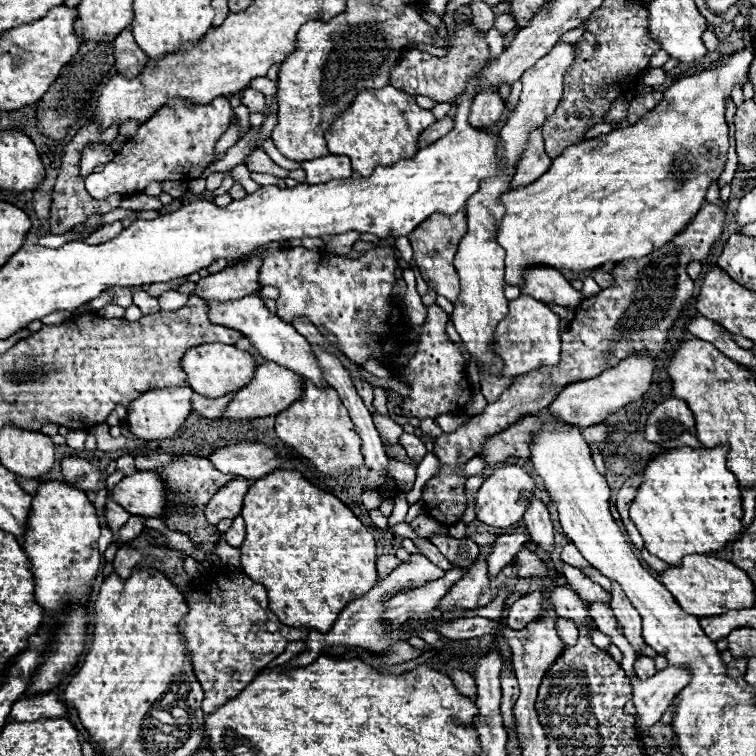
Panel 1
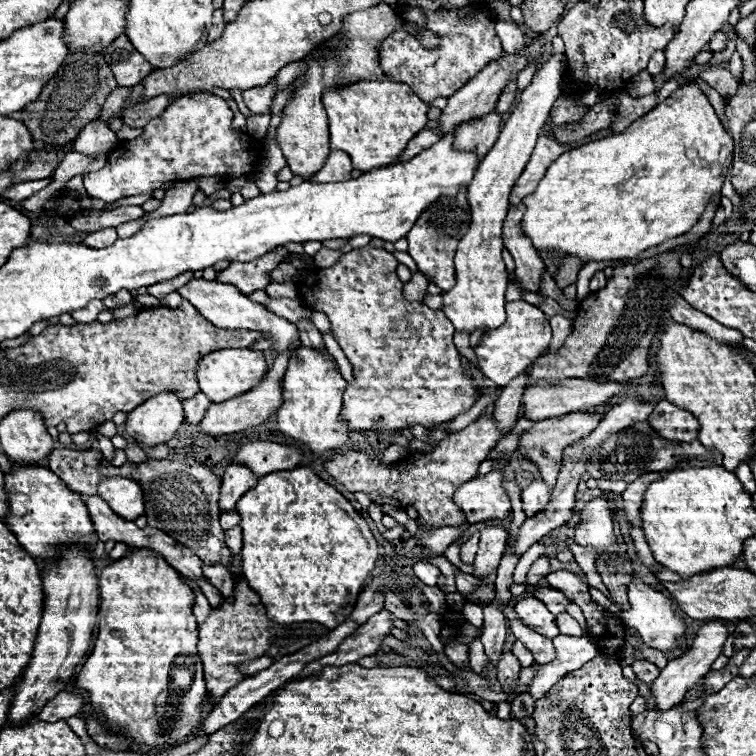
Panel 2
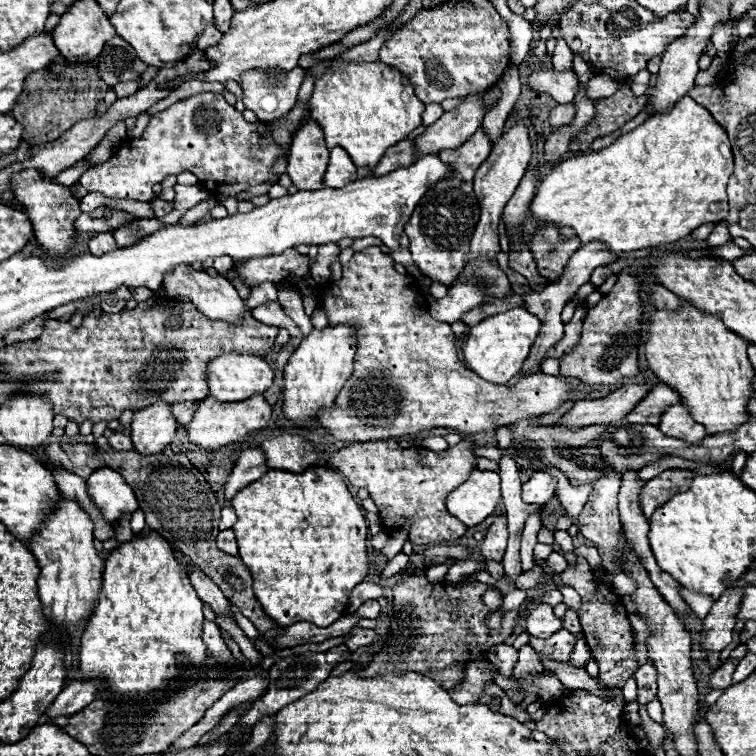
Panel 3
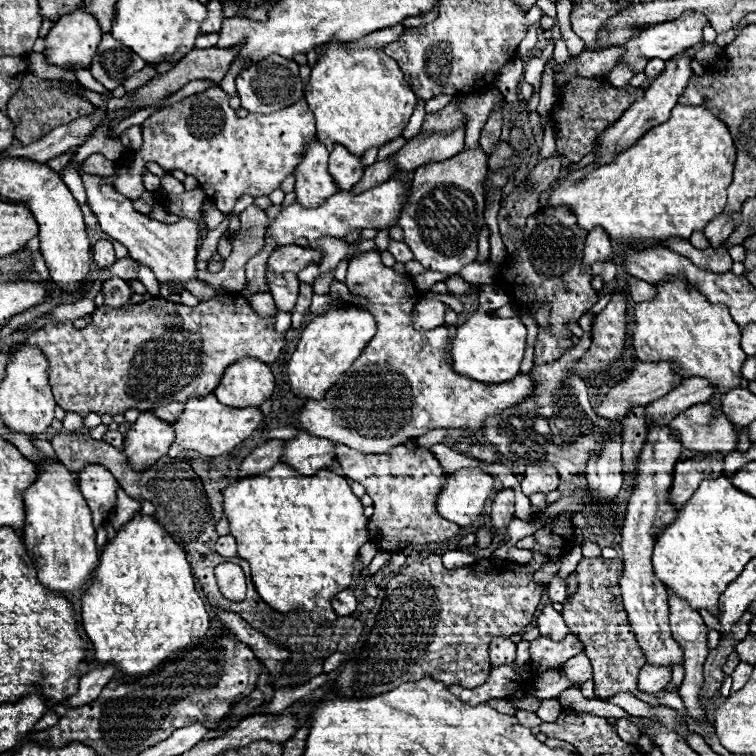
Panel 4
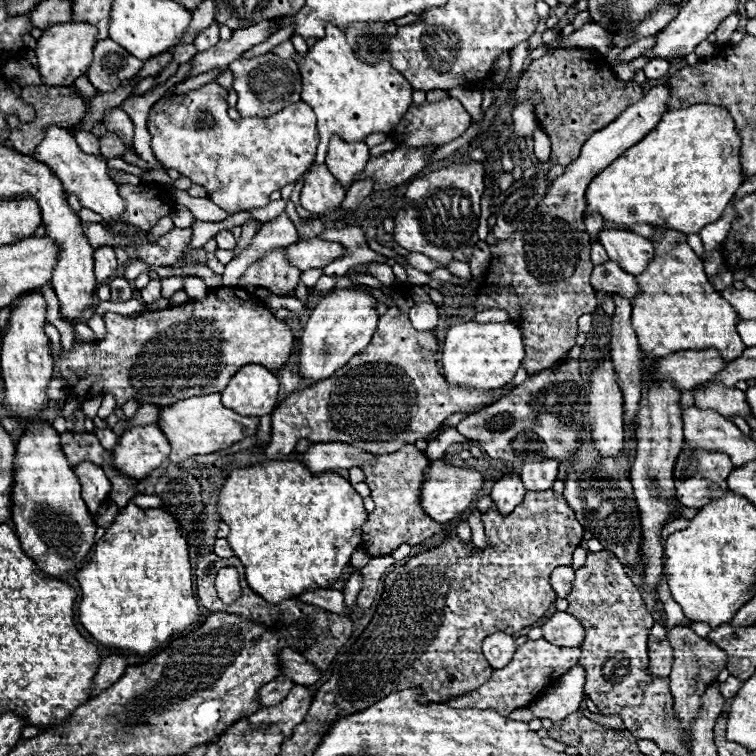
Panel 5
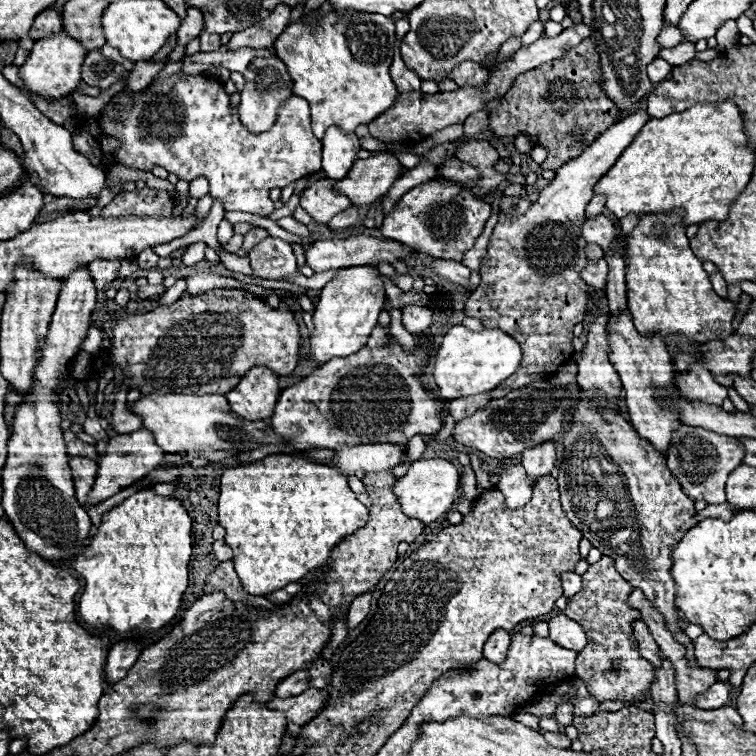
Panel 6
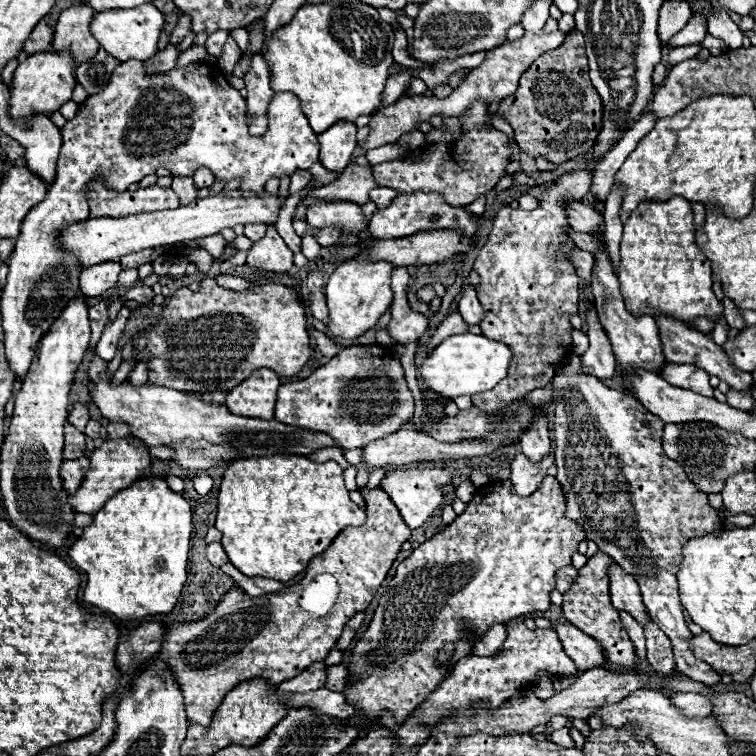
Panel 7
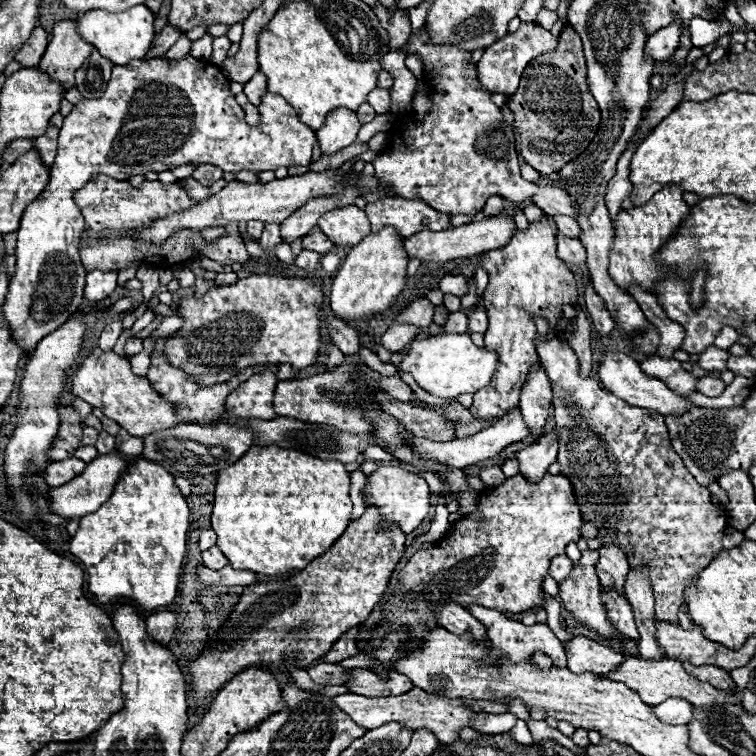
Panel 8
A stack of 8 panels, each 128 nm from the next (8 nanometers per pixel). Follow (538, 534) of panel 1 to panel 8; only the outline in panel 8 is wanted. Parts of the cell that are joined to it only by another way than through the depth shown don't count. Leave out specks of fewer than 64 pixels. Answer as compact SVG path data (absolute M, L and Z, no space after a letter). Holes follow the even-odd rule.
M536 366L528 376L520 396L520 410L530 430L530 442L536 442L542 436L542 428L546 424L546 418L550 416L550 398L552 398L550 380L544 368Z

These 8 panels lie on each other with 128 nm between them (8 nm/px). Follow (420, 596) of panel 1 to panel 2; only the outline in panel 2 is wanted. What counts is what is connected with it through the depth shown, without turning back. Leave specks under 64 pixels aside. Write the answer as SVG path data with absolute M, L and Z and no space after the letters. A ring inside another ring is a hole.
M382 610L374 616L368 618L368 622L364 622L358 632L350 638L346 638L338 650L334 654L328 654L320 660L314 660L310 662L302 672L300 676L296 678L304 678L304 676L310 676L310 674L316 674L320 672L324 666L344 666L344 664L352 664L364 656L372 656L376 654L376 650L380 648L384 636L390 634L390 630L394 628L394 616L388 612L388 610Z

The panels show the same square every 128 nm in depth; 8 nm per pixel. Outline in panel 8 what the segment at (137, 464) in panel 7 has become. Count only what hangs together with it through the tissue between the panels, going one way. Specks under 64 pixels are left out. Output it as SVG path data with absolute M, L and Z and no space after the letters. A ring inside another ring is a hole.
M112 450L108 454L102 454L98 458L94 458L92 462L88 462L84 474L76 476L72 482L58 486L58 488L50 488L50 506L58 516L64 518L82 518L86 514L96 512L110 496L112 490L116 486L116 482L120 480L118 476L122 476L128 468L128 462L124 458L124 454L120 454L118 450Z

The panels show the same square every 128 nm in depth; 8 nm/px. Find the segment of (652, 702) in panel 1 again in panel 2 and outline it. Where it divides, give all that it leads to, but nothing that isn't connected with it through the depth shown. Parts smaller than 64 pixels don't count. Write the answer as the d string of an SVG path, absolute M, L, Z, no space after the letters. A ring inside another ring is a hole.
M708 622L698 630L698 634L694 638L694 644L684 652L684 656L668 661L666 667L662 668L660 676L650 686L650 694L652 694L652 698L656 698L656 706L654 706L656 712L670 710L678 702L684 700L686 692L692 686L696 686L698 680L704 678L710 672L710 666L718 658L718 654L722 652L722 646L724 646L726 638L728 638L728 628L726 628L724 622Z

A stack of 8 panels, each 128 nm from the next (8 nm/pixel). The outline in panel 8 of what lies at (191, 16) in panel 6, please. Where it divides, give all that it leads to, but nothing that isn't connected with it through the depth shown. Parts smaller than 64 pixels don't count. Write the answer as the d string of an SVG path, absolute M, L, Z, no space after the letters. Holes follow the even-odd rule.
M166 26L160 34L156 34L154 42L152 42L152 48L148 50L146 58L160 58L164 52L168 52L172 48L172 44L182 36L182 32L174 26Z

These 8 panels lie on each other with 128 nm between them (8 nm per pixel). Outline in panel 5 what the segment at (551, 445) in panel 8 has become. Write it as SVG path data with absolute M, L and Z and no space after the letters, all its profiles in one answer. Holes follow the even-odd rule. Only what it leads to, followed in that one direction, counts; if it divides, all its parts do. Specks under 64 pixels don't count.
M504 474L492 488L490 496L502 516L508 516L524 500L524 484L518 474Z

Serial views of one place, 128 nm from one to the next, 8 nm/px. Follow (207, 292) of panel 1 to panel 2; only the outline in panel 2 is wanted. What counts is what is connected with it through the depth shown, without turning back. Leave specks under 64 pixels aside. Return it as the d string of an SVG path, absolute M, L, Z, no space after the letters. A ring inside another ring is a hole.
M284 248L272 250L272 254L264 254L264 258L256 258L256 262L232 262L226 270L218 272L216 282L232 284L242 294L252 294L256 290L264 290L270 284L270 272L282 260L296 260L300 256L290 254Z

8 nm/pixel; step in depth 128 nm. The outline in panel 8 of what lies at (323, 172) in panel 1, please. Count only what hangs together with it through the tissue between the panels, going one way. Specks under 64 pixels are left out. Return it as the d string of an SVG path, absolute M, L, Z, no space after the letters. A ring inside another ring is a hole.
M332 110L324 126L316 130L322 154L334 154L350 146L356 140L360 126L362 124L358 122L356 114L352 114L352 110Z

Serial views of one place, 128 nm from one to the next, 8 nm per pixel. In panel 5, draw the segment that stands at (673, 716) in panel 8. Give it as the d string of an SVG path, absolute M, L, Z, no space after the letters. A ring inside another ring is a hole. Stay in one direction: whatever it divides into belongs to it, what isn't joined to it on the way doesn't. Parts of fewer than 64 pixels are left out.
M730 676L724 684L720 684L720 692L722 692L722 696L724 696L724 700L728 700L728 698L732 698L732 696L736 696L736 692L742 688L742 680L738 680L738 678L734 678L734 676Z

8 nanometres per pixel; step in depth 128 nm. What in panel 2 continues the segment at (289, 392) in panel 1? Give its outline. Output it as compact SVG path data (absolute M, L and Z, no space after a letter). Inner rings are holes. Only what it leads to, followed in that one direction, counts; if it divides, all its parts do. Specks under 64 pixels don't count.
M284 354L276 356L274 366L270 368L270 372L264 374L262 382L254 390L248 390L246 394L234 396L234 398L226 400L226 402L220 402L220 404L212 404L208 408L204 420L200 422L200 430L204 434L210 434L210 436L222 436L222 434L232 434L232 432L248 430L248 428L258 426L264 420L268 420L268 416L282 406L282 392L284 392L282 390L282 382L284 382L286 368L288 368L288 356L284 356Z

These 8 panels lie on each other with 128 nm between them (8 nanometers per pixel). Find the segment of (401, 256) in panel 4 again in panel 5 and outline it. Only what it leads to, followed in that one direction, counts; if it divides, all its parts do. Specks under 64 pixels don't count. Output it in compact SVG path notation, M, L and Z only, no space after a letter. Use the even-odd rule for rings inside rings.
M410 252L410 254L406 256L406 260L408 260L410 266L414 266L416 270L422 270L422 272L432 272L434 268L438 268L436 262L432 262L430 258L424 258L422 254L416 254L416 252Z

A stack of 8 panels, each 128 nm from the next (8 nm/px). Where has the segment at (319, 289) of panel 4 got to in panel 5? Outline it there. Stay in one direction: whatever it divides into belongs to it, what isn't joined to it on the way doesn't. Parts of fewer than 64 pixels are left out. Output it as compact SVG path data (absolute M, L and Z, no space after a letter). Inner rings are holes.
M346 226L340 230L324 230L320 235L323 240L340 242L344 246L344 256L330 262L324 268L326 276L344 276L352 266L366 264L366 262L386 262L384 256L376 254L368 248L364 240L364 230L360 226Z

